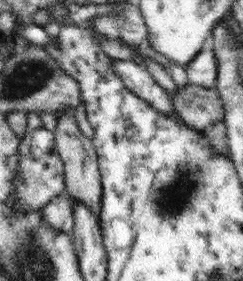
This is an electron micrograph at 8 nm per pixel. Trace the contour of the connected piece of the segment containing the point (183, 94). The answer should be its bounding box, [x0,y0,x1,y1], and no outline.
[170,84,224,131]

